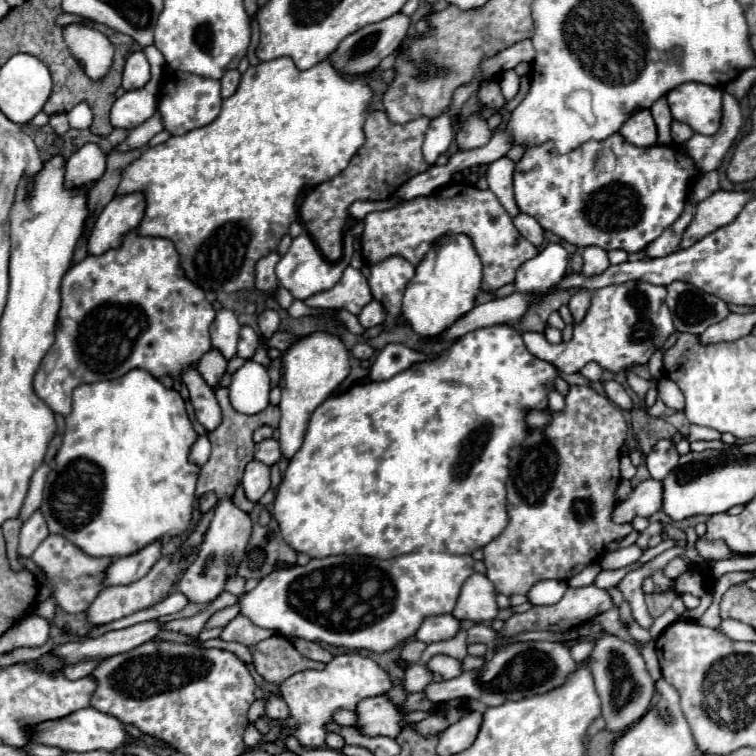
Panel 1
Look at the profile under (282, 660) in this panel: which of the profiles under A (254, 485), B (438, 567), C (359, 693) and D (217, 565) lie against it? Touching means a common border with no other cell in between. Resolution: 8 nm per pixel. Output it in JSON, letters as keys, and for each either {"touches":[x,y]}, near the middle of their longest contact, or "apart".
{"A":"apart","B":{"touches":[282,635]},"C":{"touches":[302,670]},"D":"apart"}

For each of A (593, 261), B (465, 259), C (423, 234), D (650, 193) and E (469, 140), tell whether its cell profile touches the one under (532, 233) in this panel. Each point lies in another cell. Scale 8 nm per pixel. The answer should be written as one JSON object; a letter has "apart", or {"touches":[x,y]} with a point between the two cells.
{"A":"apart","B":"apart","C":{"touches":[523,236]},"D":{"touches":[535,219]},"E":"apart"}

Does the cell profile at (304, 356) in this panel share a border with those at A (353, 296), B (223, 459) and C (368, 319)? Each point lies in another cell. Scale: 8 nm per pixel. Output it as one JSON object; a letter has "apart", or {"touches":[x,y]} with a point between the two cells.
{"A":"apart","B":{"touches":[279,418]},"C":"apart"}

